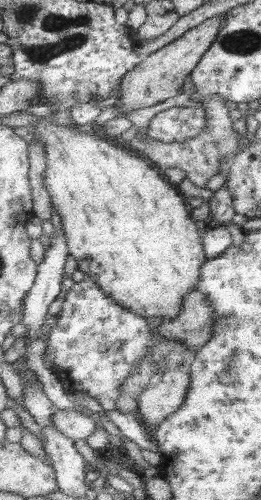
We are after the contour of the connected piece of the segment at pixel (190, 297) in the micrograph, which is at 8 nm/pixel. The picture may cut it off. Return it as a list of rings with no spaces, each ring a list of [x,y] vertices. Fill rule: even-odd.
[[[196,289],[186,294],[180,315],[172,319],[150,319],[151,332],[168,340],[184,342],[192,351],[200,350],[213,336],[216,314],[206,294]]]

